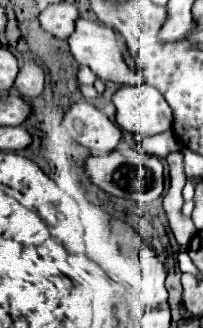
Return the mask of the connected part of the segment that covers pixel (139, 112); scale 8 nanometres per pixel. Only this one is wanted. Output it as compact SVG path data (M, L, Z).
M124 85L114 97L116 123L136 137L156 135L172 127L172 109L152 85Z

